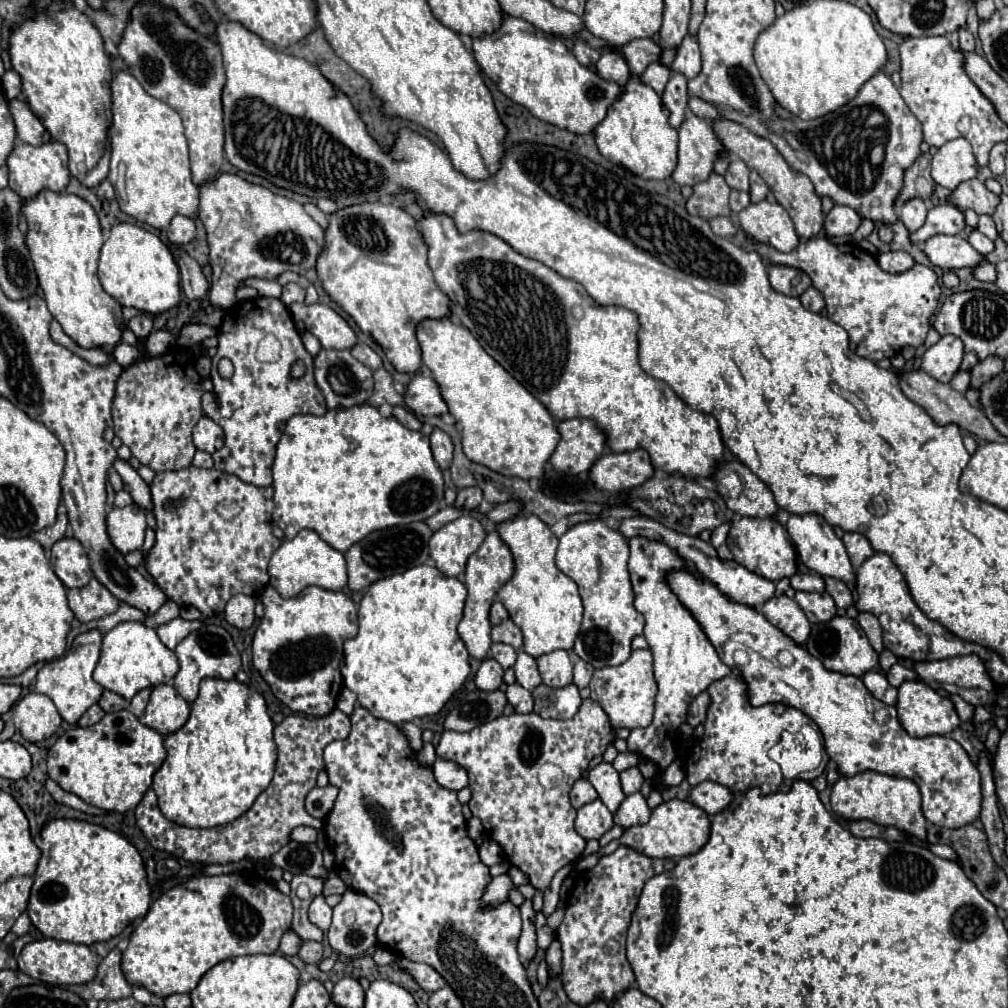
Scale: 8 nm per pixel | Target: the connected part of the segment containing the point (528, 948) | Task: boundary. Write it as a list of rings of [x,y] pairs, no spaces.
[[[529,900],[521,906],[521,918],[523,918],[523,932],[517,950],[523,962],[531,962],[537,954],[537,934],[535,934],[535,910]]]

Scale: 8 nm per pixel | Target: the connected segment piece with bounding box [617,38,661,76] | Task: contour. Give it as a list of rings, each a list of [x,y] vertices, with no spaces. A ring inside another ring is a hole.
[[[637,38],[625,46],[619,46],[617,50],[625,56],[631,70],[639,76],[645,72],[645,68],[651,62],[657,62],[661,56],[661,46],[657,42],[653,42],[651,38]]]

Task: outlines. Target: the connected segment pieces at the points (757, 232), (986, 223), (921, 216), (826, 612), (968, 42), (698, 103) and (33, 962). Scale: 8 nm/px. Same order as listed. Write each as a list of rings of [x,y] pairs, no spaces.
[[[767,200],[749,204],[739,212],[737,222],[747,236],[757,242],[769,244],[779,252],[791,252],[799,244],[793,222],[781,204],[769,204]]]
[[[983,214],[983,216],[979,216],[979,226],[977,226],[977,230],[981,232],[981,234],[985,234],[987,238],[991,238],[991,240],[995,240],[999,234],[997,234],[997,228],[995,228],[995,222],[993,222],[993,218],[991,216],[987,216],[987,214]]]
[[[911,198],[909,202],[905,202],[905,206],[901,206],[901,212],[899,212],[899,218],[909,232],[921,228],[925,222],[925,216],[927,216],[927,206],[921,198]]]
[[[797,592],[795,602],[801,606],[805,612],[807,620],[817,624],[817,622],[829,622],[829,618],[835,616],[835,602],[827,592]]]
[[[959,28],[959,46],[961,46],[963,52],[973,52],[975,50],[975,38],[965,28]]]
[[[689,98],[689,110],[693,114],[697,114],[699,118],[705,118],[705,120],[715,120],[715,118],[721,118],[719,112],[705,100],[701,98]]]
[[[43,938],[37,942],[29,942],[19,956],[19,970],[29,974],[35,980],[41,980],[45,984],[85,984],[95,978],[97,972],[97,958],[85,944],[73,944],[73,942],[59,942],[51,938]]]

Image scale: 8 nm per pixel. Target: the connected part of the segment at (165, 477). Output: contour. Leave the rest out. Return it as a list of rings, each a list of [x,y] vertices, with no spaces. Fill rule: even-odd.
[[[187,466],[177,472],[159,472],[151,482],[151,494],[157,518],[157,538],[145,566],[169,600],[179,606],[195,606],[203,616],[213,616],[221,614],[227,600],[235,594],[257,596],[263,592],[269,584],[269,558],[281,544],[271,532],[271,514],[275,508],[273,486],[259,488],[245,484],[235,474]]]

